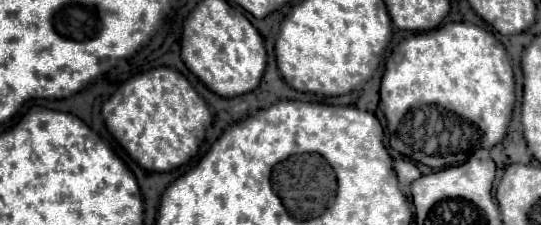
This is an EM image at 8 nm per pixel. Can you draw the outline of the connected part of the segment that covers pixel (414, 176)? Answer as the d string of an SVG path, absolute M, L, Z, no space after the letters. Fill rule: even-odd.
M397 159L395 161L395 171L397 171L397 177L399 177L401 185L411 185L413 181L417 181L421 177L419 167L409 159Z

